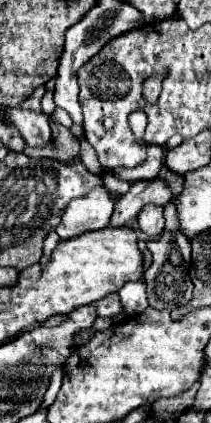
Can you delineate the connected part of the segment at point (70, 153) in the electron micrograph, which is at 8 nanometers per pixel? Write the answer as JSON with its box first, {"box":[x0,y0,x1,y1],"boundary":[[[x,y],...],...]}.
{"box":[23,121,80,161],"boundary":[[[50,121],[50,123],[52,123],[52,137],[54,137],[52,147],[32,148],[26,146],[23,153],[30,157],[54,157],[58,161],[76,161],[80,157],[78,139],[72,135],[70,129],[62,127],[60,123],[56,123],[56,121]]]}

